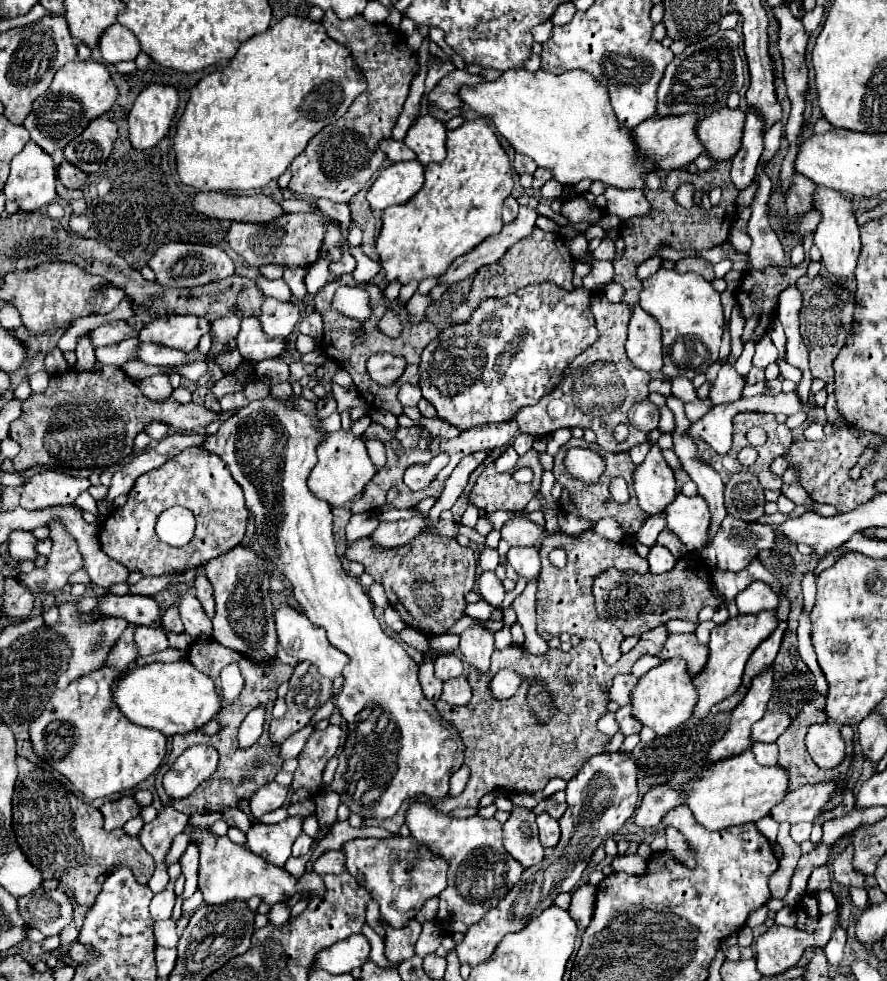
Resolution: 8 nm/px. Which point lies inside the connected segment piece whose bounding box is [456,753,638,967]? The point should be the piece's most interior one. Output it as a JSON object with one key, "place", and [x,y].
{"place":[603,795]}

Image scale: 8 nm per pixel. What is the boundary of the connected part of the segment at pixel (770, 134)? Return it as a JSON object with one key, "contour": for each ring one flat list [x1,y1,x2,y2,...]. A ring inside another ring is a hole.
{"contour":[[776,121,776,123,766,131,766,135,764,135,764,153,762,153,760,165,768,163,768,161,774,157,774,153,778,151,782,131,784,131,784,123,782,123,782,121]]}

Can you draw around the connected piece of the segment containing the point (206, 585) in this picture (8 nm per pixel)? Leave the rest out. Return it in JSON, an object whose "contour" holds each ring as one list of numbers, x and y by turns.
{"contour":[[196,577,194,581,194,595,198,597,198,601,204,607,204,613,212,619,214,617,214,597,212,597,212,585,206,577]]}

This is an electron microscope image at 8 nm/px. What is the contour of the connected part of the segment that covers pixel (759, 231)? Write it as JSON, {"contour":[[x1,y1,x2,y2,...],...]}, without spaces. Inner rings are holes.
{"contour":[[763,169,758,173,758,191,750,205,752,217,748,221,748,235,752,237,752,249,748,257,754,269,762,269,768,265,781,265,786,255,778,235,774,233,768,221,770,193,772,193,772,183]]}

